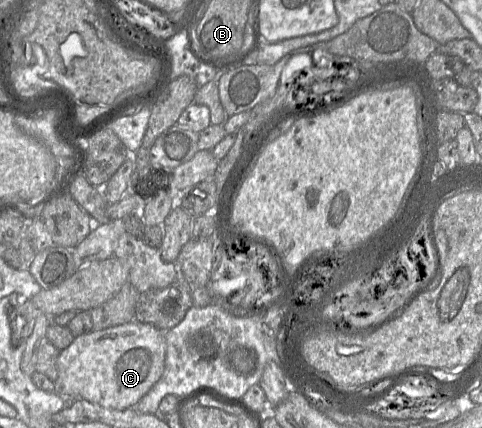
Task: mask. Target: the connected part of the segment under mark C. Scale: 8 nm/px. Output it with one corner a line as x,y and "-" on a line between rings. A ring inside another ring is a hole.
132,321
127,324
107,328
78,336
70,346
60,352
57,359
58,378
55,392
86,400
102,407
124,410
134,407
161,378
165,369
165,332
151,324

